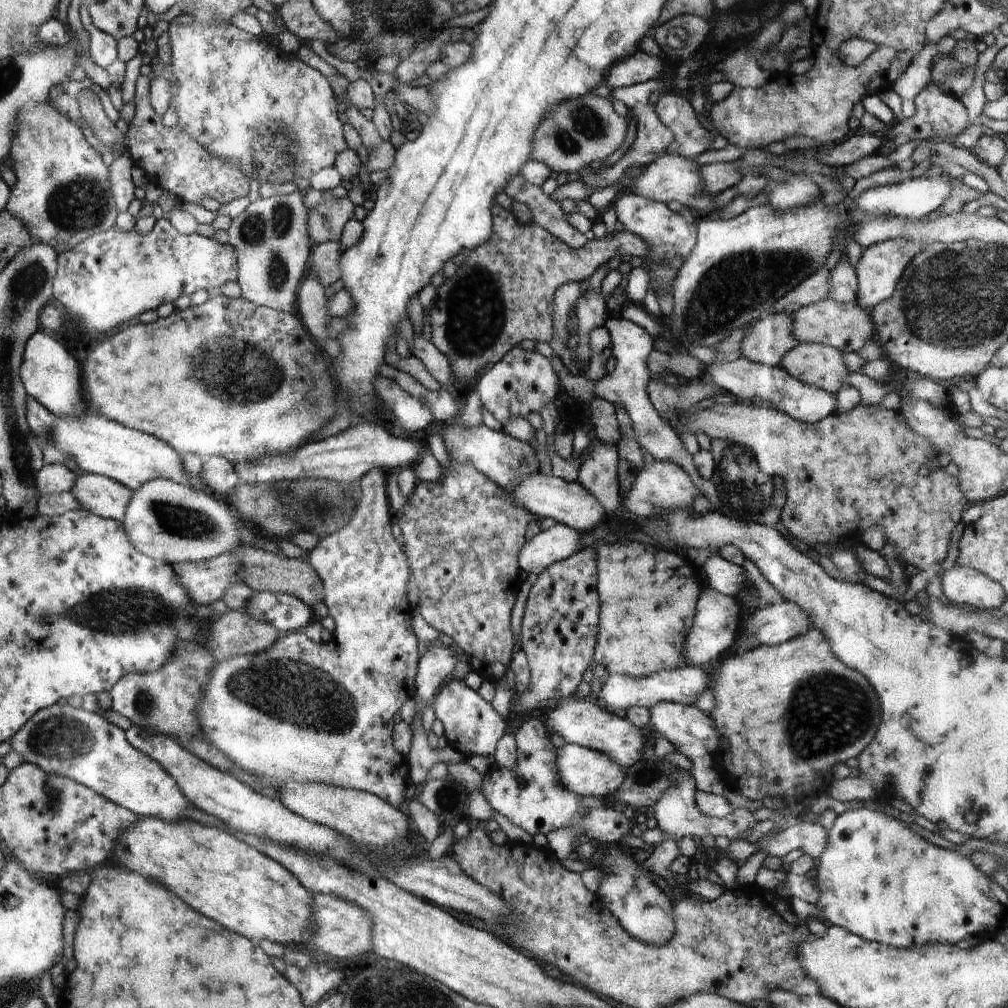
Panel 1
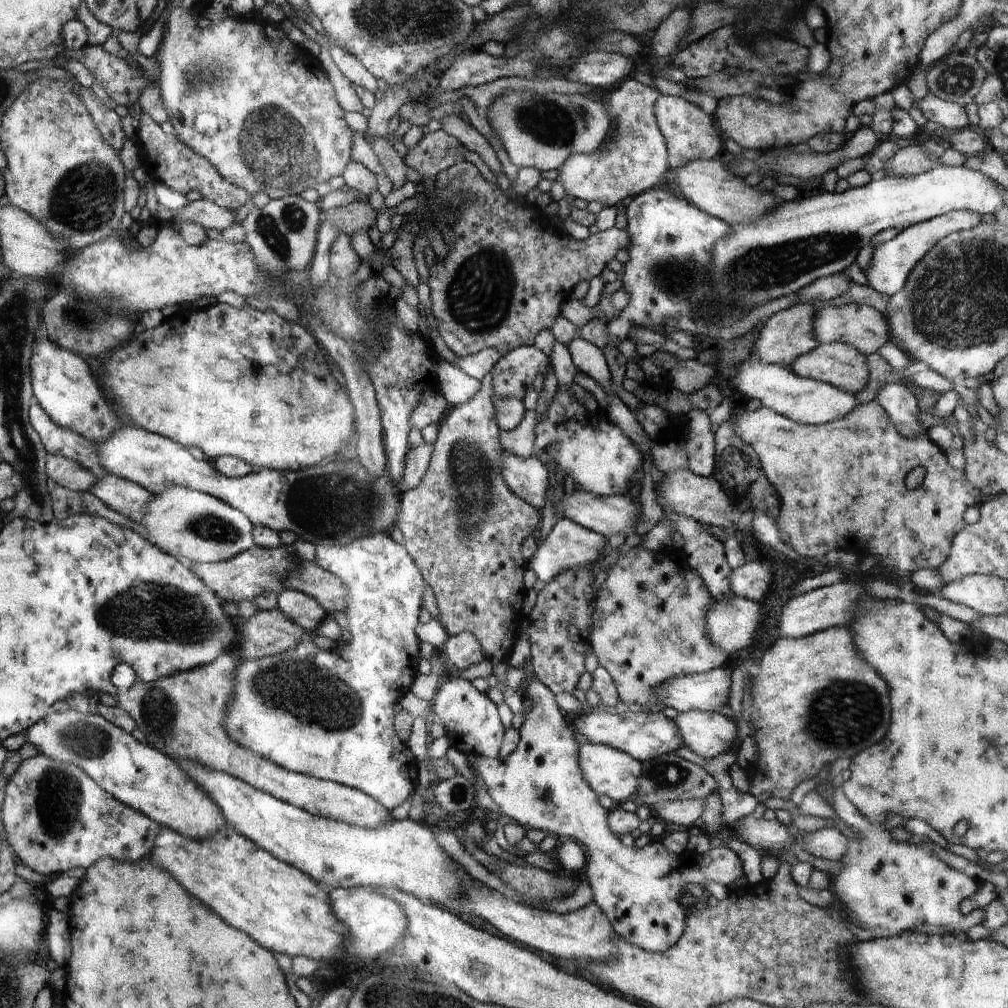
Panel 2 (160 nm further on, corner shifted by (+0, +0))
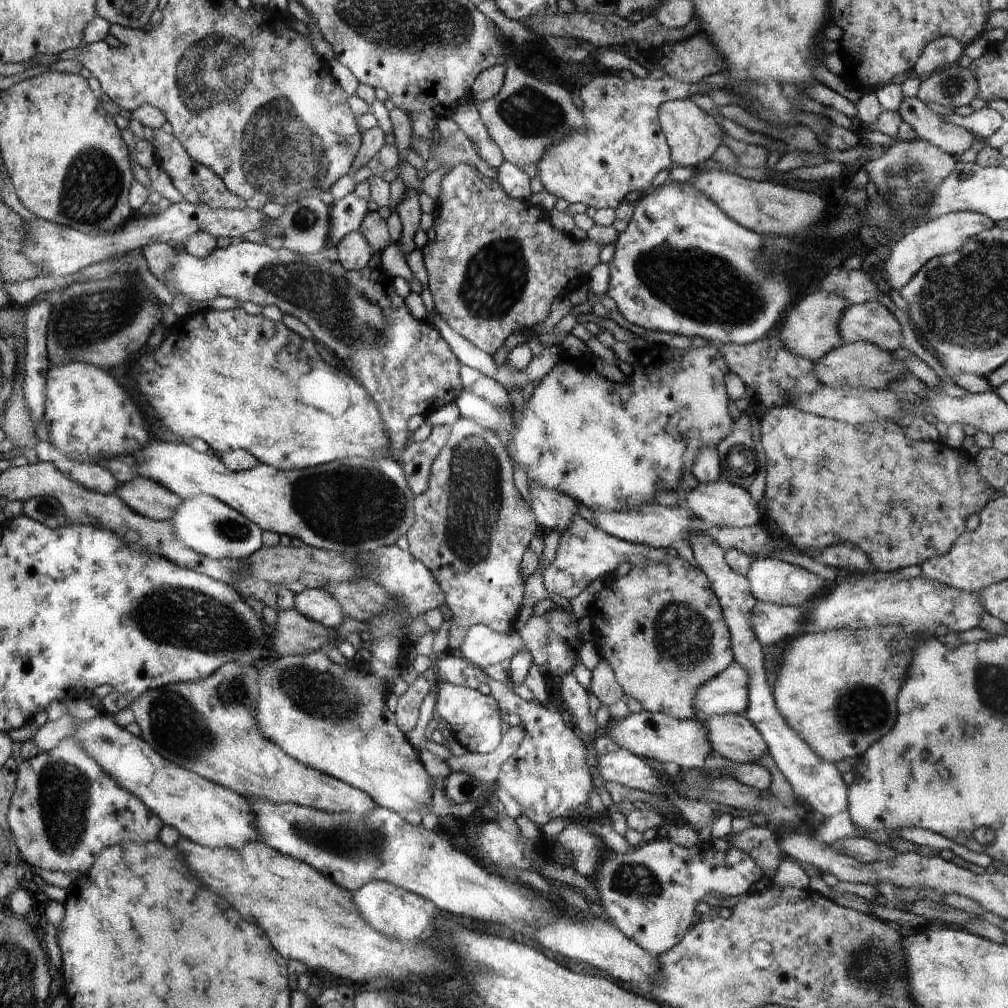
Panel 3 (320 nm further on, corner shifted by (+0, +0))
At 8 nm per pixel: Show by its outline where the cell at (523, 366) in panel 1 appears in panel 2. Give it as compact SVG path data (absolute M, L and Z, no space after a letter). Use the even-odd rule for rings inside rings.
M522 345L507 352L491 370L494 397L521 399L538 372L545 374L551 360L534 345Z

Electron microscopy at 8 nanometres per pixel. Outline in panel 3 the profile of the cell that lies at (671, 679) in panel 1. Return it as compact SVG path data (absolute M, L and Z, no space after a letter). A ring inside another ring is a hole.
M733 661L717 677L705 682L696 693L695 710L698 717L735 714L748 708L749 674Z

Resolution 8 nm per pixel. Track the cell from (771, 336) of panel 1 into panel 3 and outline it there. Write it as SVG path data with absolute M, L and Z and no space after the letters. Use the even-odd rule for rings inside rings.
M822 290L809 294L786 313L776 334L793 355L817 361L844 343L839 329L839 320L850 304L852 303L841 296Z

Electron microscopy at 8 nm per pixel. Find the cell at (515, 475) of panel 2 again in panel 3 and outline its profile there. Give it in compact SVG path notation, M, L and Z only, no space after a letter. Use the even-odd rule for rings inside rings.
M538 485L529 486L531 511L538 524L566 533L578 514L575 500L560 491L553 491Z

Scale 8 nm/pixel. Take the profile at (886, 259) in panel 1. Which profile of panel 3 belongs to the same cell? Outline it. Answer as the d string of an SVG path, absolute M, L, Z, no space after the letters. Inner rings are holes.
M952 211L913 228L899 241L890 244L891 254L884 261L890 288L900 290L910 282L911 277L926 264L926 261L960 250L972 237L994 226L996 226L995 221L986 215L972 211Z

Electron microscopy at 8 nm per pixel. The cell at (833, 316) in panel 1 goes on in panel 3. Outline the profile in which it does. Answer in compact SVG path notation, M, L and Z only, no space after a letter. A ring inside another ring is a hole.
M878 301L850 304L842 313L839 329L846 343L870 342L889 353L901 347L900 323Z

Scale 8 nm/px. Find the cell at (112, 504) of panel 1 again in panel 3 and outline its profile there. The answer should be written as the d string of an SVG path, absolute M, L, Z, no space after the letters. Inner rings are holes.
M142 476L121 484L116 494L131 510L158 521L170 521L174 511L183 504L183 499L170 489Z

